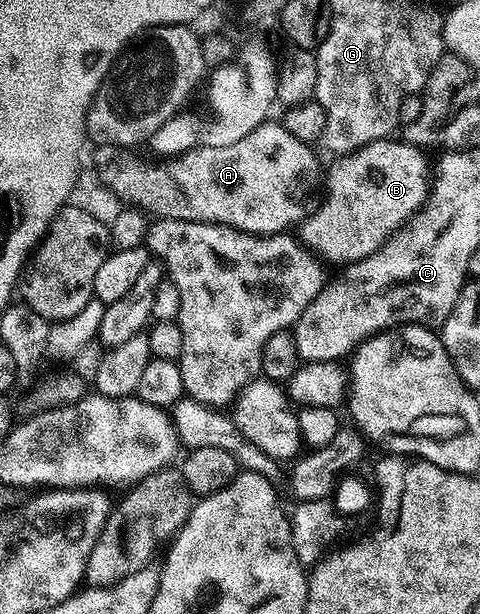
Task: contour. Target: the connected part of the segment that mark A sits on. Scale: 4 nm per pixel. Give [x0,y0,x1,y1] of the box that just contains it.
[92,123,322,235]

